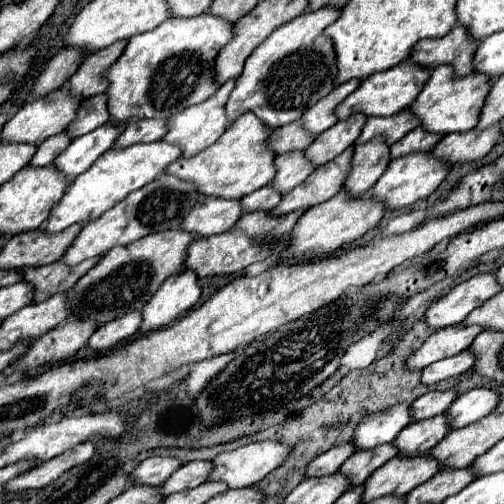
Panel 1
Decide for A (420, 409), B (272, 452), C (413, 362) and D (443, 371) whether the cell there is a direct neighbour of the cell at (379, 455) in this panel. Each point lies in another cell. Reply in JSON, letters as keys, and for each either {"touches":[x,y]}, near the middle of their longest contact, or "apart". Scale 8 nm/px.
{"A":"apart","B":"apart","C":"apart","D":"apart"}

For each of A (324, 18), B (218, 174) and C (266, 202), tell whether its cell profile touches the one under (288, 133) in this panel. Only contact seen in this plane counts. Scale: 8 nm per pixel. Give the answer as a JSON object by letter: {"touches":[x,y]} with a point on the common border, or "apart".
{"A":{"touches":[285,124]},"B":{"touches":[267,146]},"C":"apart"}

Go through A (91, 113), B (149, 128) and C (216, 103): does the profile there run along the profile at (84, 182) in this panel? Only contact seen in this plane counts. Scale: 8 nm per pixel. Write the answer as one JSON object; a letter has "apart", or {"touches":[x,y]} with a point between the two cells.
{"A":"apart","B":{"touches":[136,143]},"C":{"touches":[173,145]}}

